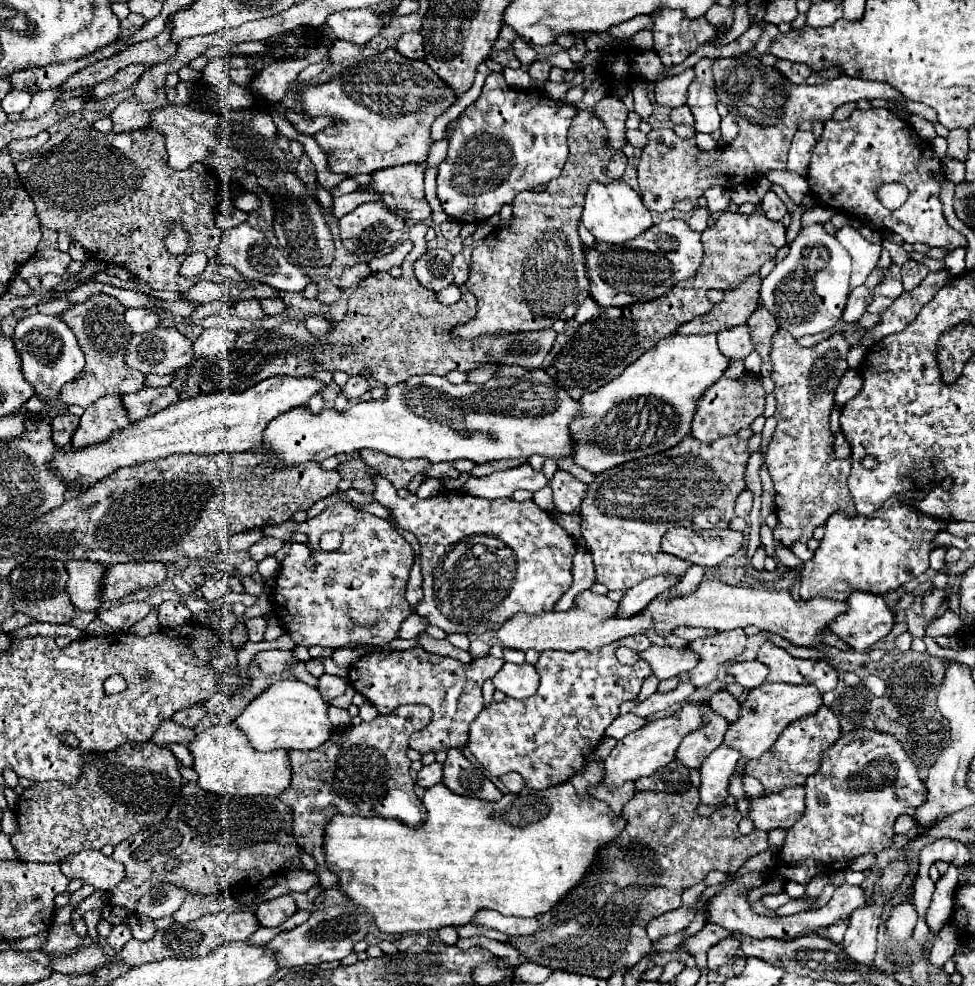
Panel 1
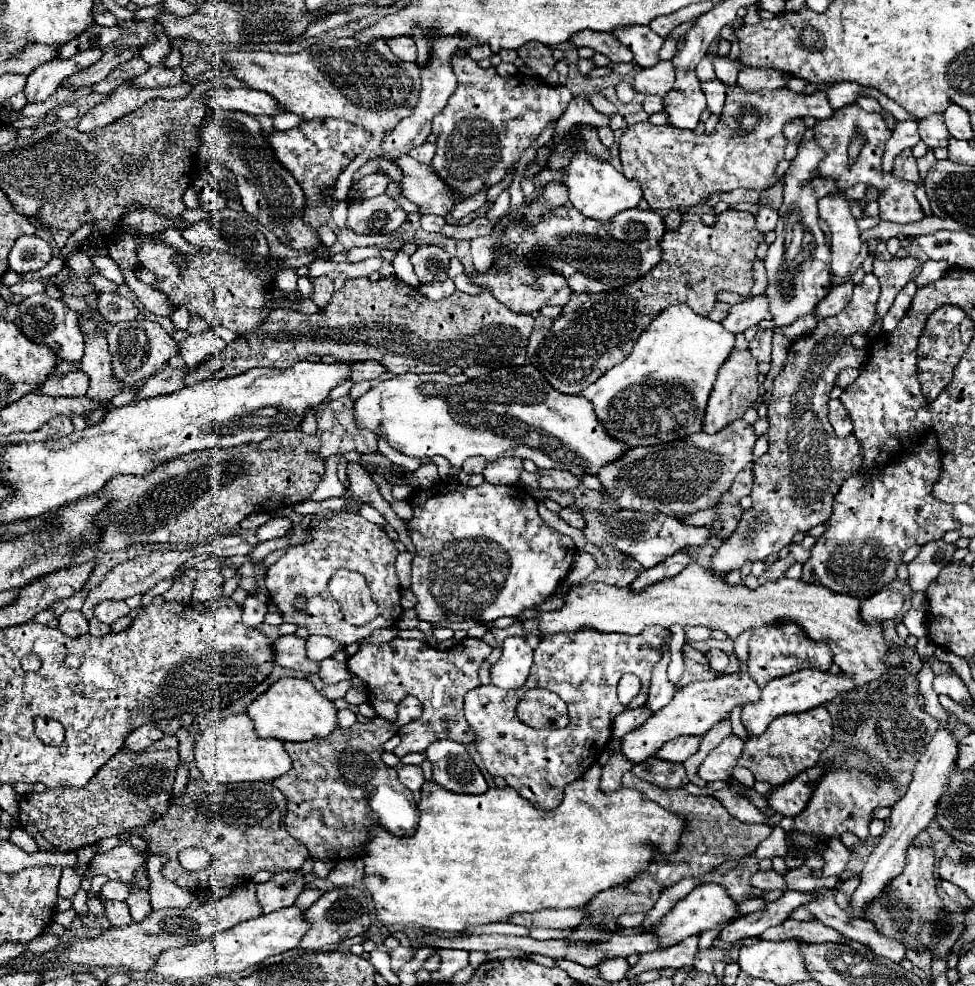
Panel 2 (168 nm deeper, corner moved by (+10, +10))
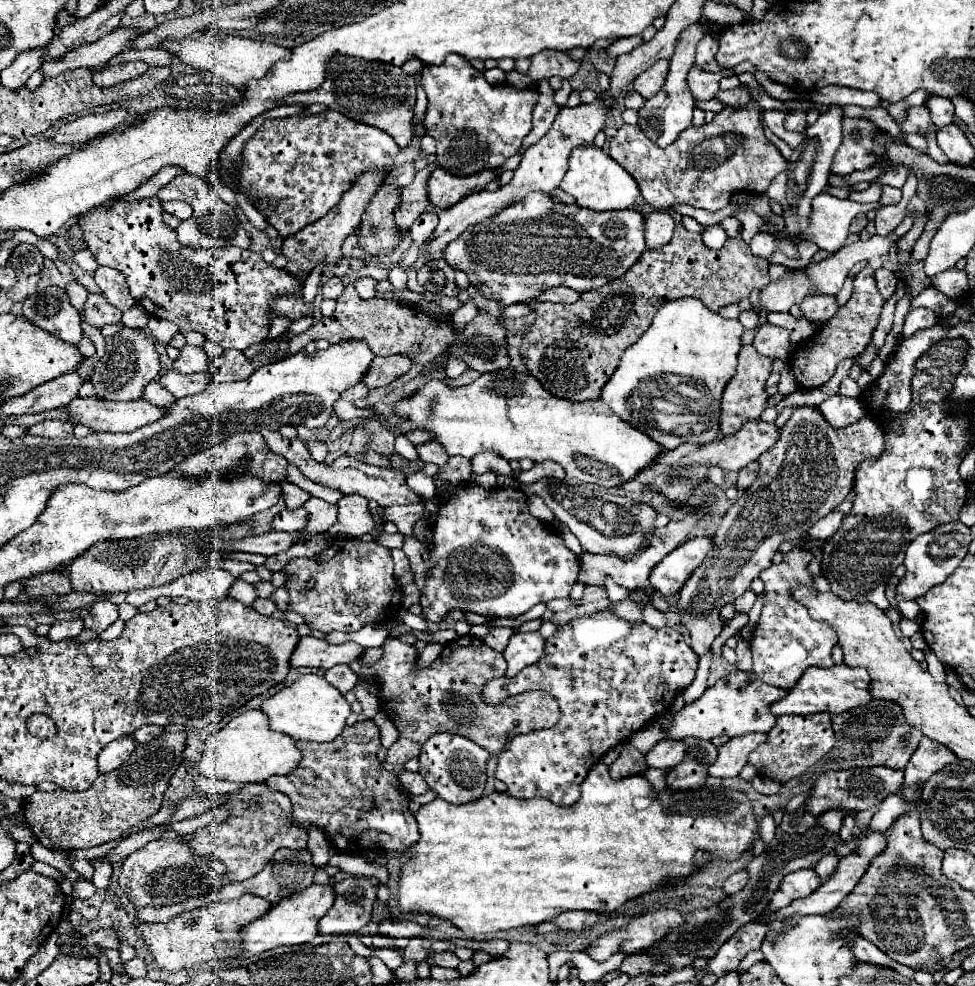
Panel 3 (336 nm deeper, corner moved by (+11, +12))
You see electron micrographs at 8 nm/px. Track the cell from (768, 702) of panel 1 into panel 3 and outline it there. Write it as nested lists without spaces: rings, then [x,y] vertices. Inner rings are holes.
[[[808,668],[798,684],[786,692],[786,696],[770,706],[770,714],[816,714],[816,712],[844,712],[856,706],[864,706],[870,700],[870,676],[866,668]]]

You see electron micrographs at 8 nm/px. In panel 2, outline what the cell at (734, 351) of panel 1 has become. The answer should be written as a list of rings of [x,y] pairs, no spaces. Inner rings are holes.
[[[753,296],[753,298],[743,300],[741,304],[731,306],[731,314],[721,324],[723,328],[737,334],[737,332],[745,332],[747,328],[759,324],[761,320],[771,320],[771,318],[773,314],[769,312],[769,298]]]

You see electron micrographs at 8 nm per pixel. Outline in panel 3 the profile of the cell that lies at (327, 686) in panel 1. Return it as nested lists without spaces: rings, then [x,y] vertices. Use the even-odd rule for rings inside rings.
[[[336,664],[334,668],[326,670],[324,678],[328,684],[338,688],[342,694],[346,694],[348,690],[354,690],[356,686],[356,674],[346,664]]]

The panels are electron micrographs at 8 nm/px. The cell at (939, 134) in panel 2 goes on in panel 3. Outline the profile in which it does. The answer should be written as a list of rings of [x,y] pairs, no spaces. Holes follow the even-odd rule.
[[[914,106],[908,110],[906,120],[902,122],[902,130],[906,134],[920,134],[926,136],[926,130],[934,126],[930,120],[930,112],[926,112],[926,106]]]

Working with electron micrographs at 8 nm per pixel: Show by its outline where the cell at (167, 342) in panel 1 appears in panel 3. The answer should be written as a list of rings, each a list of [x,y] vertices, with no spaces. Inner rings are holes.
[[[122,326],[120,334],[106,338],[106,354],[96,364],[92,384],[96,396],[104,400],[138,400],[144,386],[152,382],[160,372],[160,354],[154,348],[154,340],[140,328]]]

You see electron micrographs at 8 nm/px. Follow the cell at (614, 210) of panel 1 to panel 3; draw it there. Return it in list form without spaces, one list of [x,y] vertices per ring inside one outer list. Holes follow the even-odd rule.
[[[580,146],[574,148],[570,154],[570,168],[560,182],[560,188],[574,196],[578,206],[602,212],[602,210],[622,210],[632,208],[638,198],[638,184],[636,180],[610,156],[606,156],[600,148],[592,146]]]

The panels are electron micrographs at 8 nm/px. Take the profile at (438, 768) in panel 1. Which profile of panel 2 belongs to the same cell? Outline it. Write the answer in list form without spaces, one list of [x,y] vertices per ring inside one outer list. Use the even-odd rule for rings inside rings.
[[[403,766],[403,768],[397,770],[397,774],[399,774],[401,784],[405,784],[411,792],[421,790],[421,786],[423,786],[423,782],[425,782],[423,770],[421,770],[419,766]]]

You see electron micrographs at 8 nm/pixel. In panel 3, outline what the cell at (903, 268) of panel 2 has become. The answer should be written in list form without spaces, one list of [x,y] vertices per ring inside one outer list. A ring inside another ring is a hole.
[[[878,268],[876,270],[876,282],[878,282],[878,290],[880,290],[882,298],[890,300],[894,290],[896,290],[896,282],[898,282],[896,276],[890,270],[886,270],[886,268]]]

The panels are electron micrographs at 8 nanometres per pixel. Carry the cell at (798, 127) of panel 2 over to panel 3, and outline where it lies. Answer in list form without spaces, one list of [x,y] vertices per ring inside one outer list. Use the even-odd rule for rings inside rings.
[[[790,110],[784,120],[784,128],[790,132],[804,132],[806,130],[806,112]]]

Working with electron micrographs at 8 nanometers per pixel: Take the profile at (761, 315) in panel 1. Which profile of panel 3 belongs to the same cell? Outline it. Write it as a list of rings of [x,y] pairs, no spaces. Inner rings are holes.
[[[764,324],[758,328],[752,346],[768,358],[788,358],[790,354],[790,342],[788,342],[788,332],[784,328]]]

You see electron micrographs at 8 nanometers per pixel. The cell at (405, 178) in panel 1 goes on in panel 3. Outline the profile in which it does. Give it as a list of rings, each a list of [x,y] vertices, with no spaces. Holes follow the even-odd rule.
[[[436,168],[436,172],[430,174],[428,180],[428,200],[432,206],[436,208],[450,208],[456,202],[460,202],[462,198],[484,190],[488,182],[494,180],[494,176],[498,174],[498,170],[486,170],[486,172],[478,172],[474,176],[464,176],[464,178],[456,178],[448,172],[444,172],[442,168]]]

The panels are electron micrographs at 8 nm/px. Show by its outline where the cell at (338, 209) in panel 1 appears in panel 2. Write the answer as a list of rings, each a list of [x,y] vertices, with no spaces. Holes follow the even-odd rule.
[[[371,174],[359,180],[359,190],[363,190],[365,198],[369,198],[369,196],[383,194],[387,190],[387,184],[389,184],[389,178],[385,174]]]

